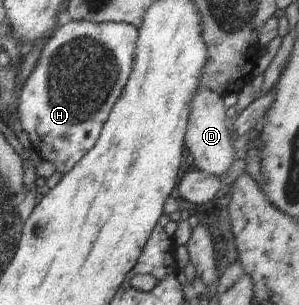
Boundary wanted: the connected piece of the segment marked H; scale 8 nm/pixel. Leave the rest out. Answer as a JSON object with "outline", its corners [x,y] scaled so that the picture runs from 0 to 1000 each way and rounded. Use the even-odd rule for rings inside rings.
{"outline":[[[227,69],[217,82],[194,85],[177,111],[161,125],[154,144],[134,167],[134,190],[117,210],[114,226],[70,285],[64,334],[57,338],[57,384],[64,387],[74,423],[94,439],[114,492],[140,525],[171,528],[187,541],[191,561],[221,570],[294,502],[324,456],[334,449],[344,410],[361,390],[368,367],[378,361],[381,341],[395,331],[401,305],[411,302],[421,269],[431,262],[445,230],[448,190],[458,167],[462,92],[445,82],[408,72],[348,72],[314,75],[291,69]]]}

